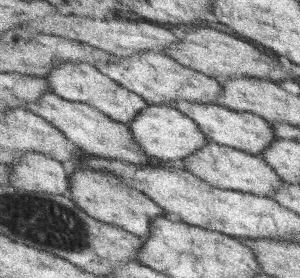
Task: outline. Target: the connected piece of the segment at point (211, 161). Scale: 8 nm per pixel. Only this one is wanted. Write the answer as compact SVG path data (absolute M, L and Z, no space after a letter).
M209 142L199 150L192 152L183 160L183 169L198 176L207 184L222 189L253 193L255 196L271 197L274 190L283 182L277 173L261 158L246 152Z

